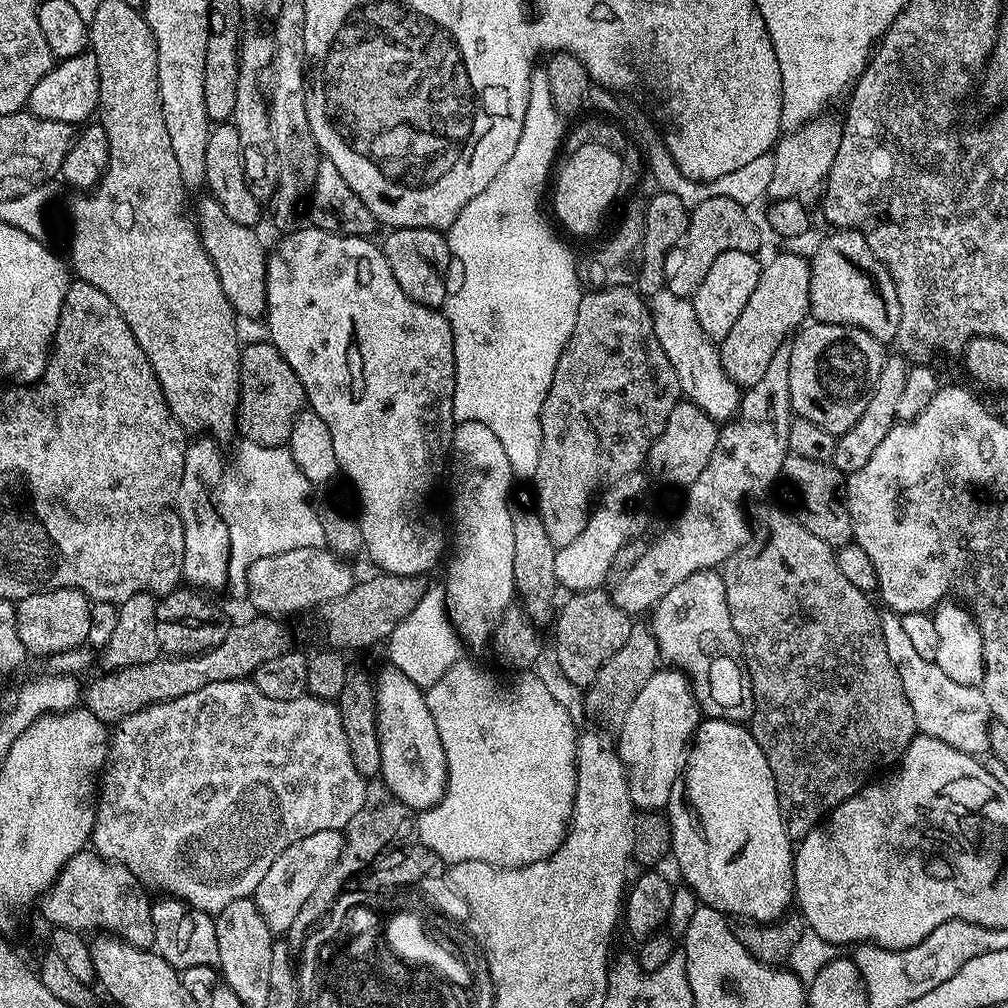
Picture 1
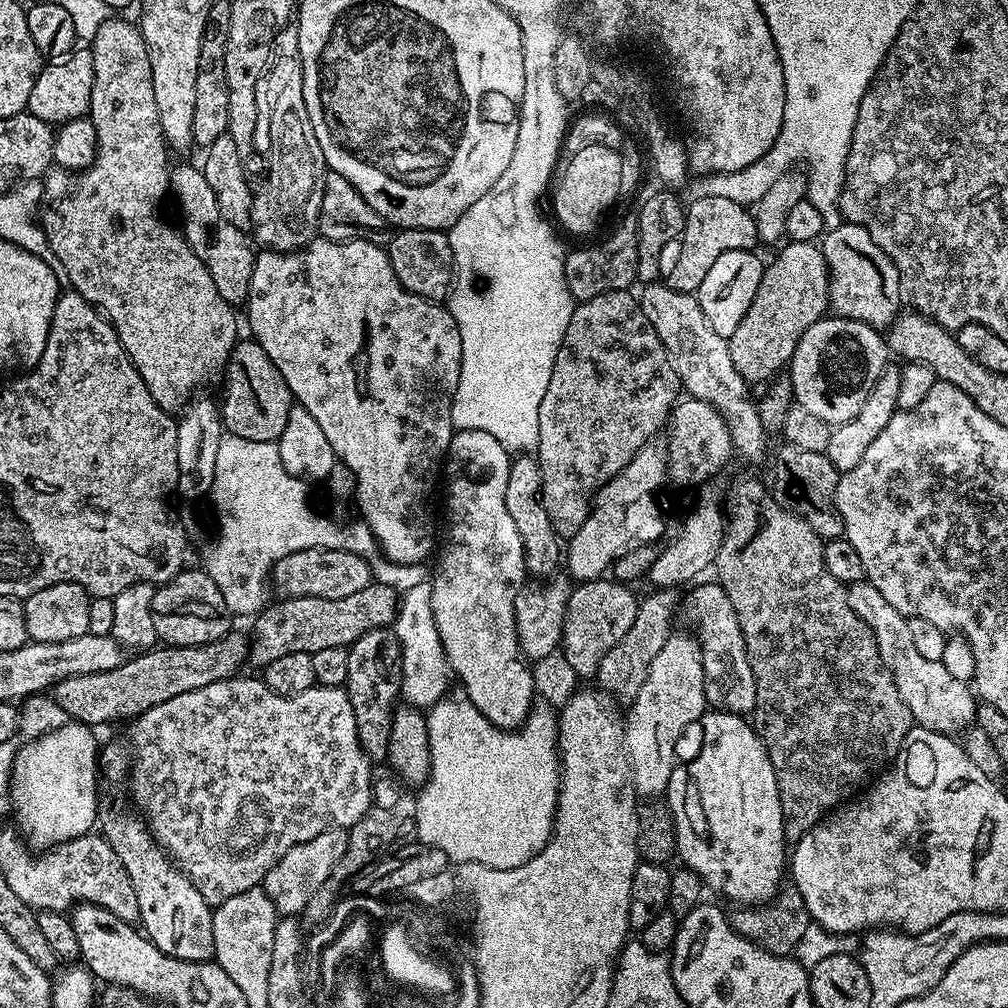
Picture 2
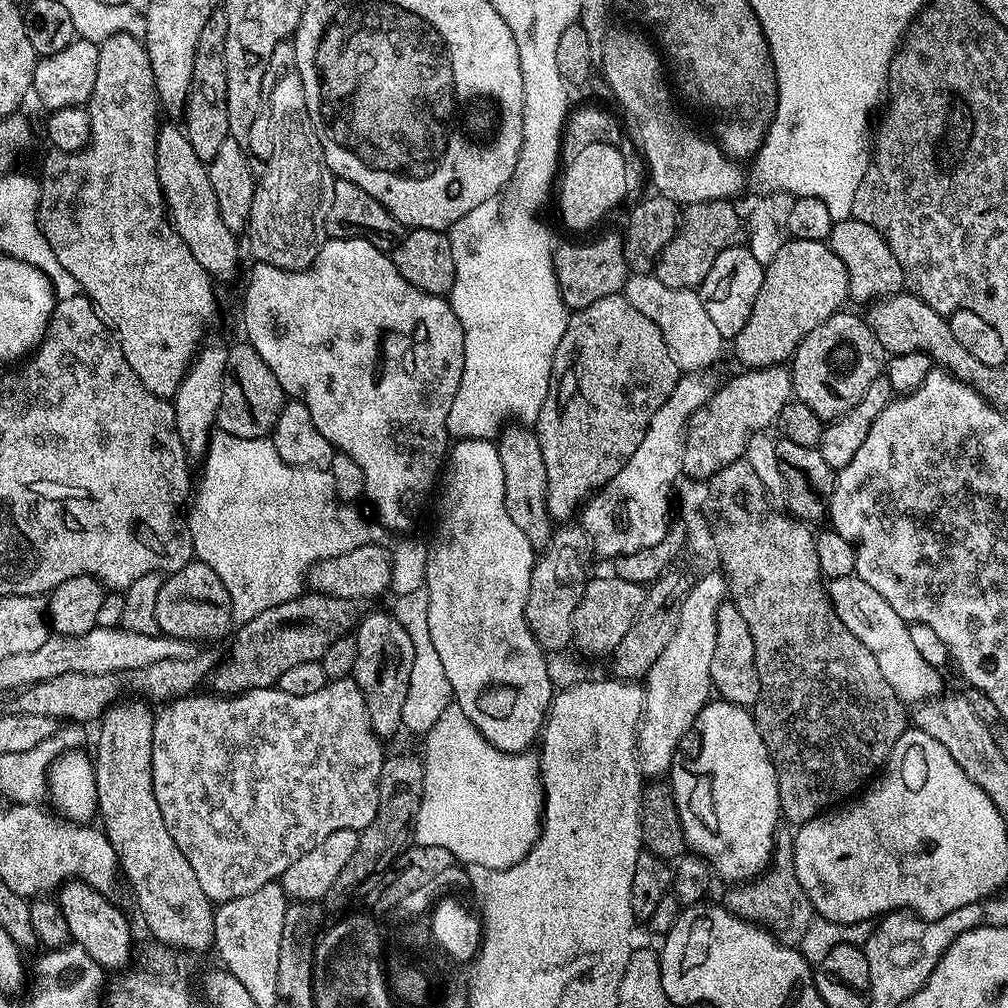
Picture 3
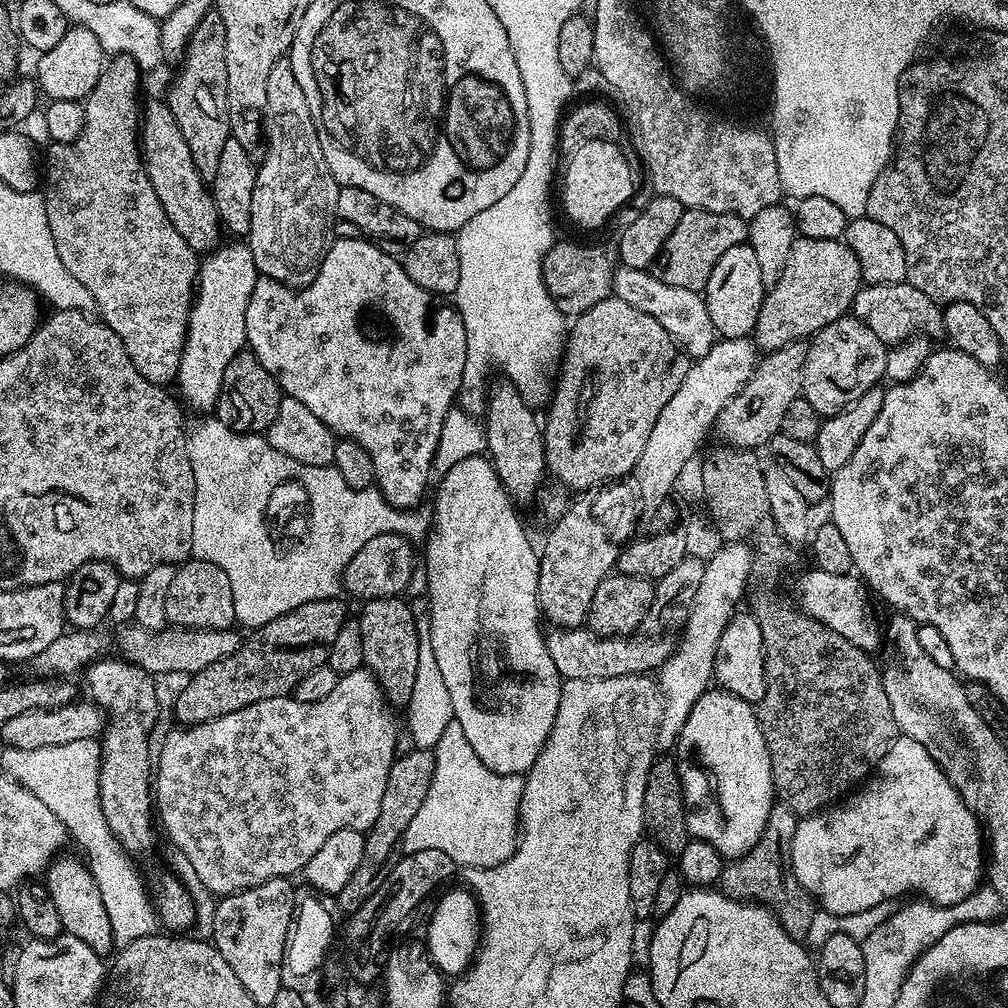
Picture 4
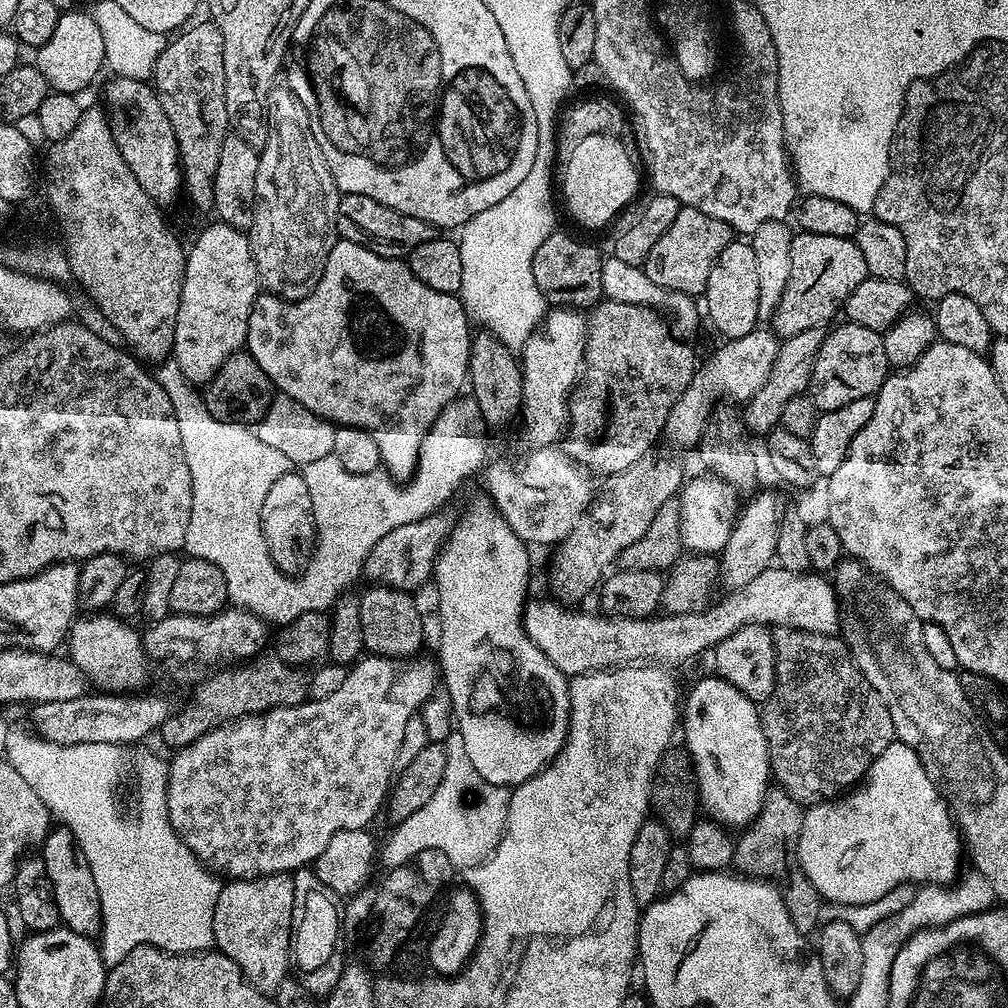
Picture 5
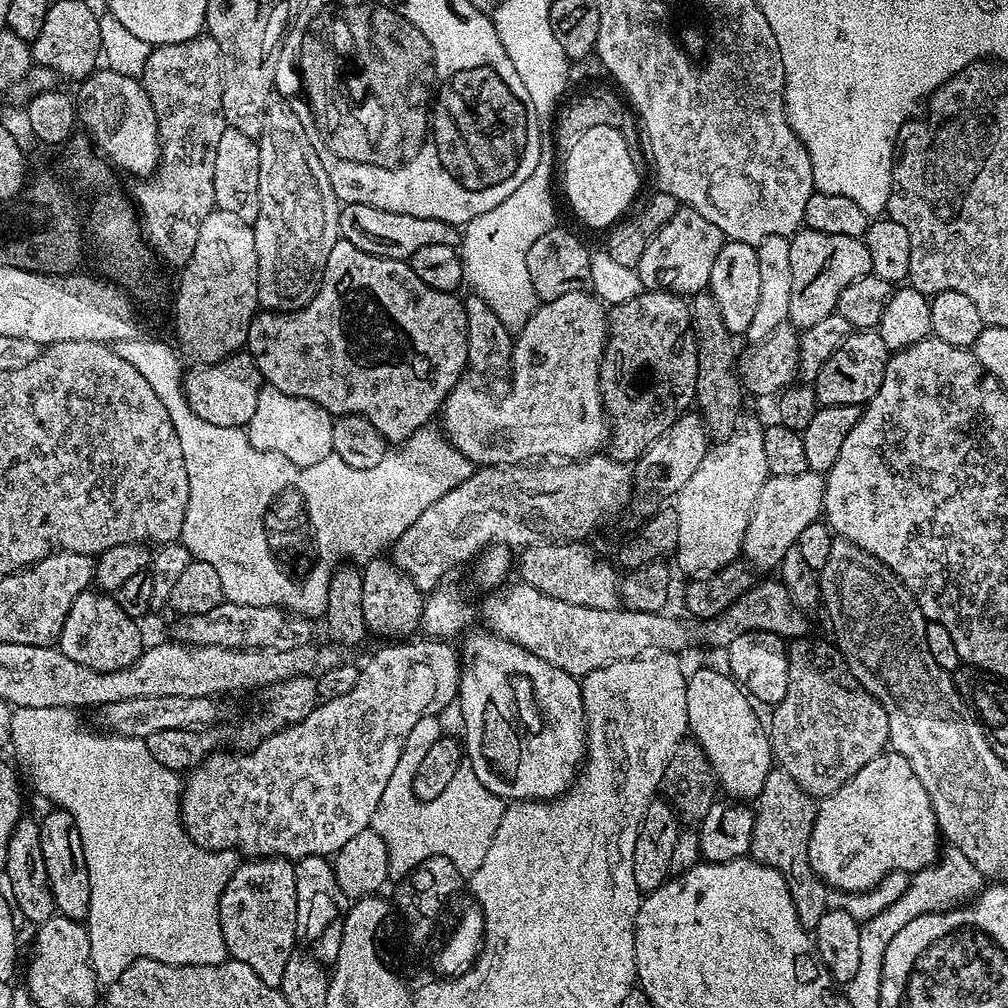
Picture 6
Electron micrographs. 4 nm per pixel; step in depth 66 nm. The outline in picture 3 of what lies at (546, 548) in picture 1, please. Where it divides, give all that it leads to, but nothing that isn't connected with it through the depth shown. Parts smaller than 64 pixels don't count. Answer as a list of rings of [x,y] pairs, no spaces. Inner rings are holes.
[[[505,427],[498,437],[506,510],[510,518],[514,518],[514,526],[518,526],[522,534],[526,534],[533,549],[543,550],[552,540],[554,521],[548,512],[548,483],[546,482],[546,462],[542,458],[542,446],[538,446],[538,438],[531,427],[511,427]]]

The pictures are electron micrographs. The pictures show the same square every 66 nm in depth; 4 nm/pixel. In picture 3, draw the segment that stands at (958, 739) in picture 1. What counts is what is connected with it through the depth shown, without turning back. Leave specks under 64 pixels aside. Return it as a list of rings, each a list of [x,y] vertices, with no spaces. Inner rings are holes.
[[[850,575],[846,578],[834,578],[827,581],[828,597],[832,600],[832,609],[838,614],[838,618],[862,646],[874,654],[874,662],[878,662],[878,670],[886,677],[886,682],[894,690],[898,699],[905,702],[923,702],[933,696],[941,695],[941,673],[926,663],[918,654],[914,641],[910,639],[909,621],[903,620],[898,613],[890,607],[890,602],[869,586],[862,582],[858,575]]]

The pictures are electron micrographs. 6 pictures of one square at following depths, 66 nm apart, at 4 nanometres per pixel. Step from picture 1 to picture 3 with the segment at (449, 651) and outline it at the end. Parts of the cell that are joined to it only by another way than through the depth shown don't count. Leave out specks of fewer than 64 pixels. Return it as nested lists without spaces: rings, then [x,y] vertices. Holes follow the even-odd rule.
[[[422,587],[404,596],[398,596],[392,606],[392,613],[402,625],[406,626],[411,641],[414,642],[414,663],[410,672],[410,685],[406,694],[405,705],[402,706],[402,726],[418,736],[427,735],[440,723],[442,714],[451,707],[454,697],[446,670],[439,661],[438,652],[429,636],[429,592]]]

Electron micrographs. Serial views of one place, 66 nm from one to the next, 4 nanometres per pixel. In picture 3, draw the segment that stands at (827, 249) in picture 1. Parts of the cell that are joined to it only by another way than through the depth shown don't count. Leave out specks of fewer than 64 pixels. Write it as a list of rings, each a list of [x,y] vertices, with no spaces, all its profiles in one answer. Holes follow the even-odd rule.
[[[855,218],[837,220],[832,225],[832,232],[828,235],[826,243],[832,247],[834,254],[838,254],[838,258],[842,258],[846,266],[848,295],[853,301],[857,300],[858,303],[867,305],[869,302],[894,296],[905,287],[904,271],[894,250],[874,226]]]

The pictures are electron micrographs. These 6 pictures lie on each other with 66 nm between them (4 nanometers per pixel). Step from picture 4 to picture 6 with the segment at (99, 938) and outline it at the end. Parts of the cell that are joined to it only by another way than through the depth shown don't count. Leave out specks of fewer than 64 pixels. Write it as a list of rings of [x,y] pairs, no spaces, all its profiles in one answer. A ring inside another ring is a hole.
[[[53,807],[52,812],[39,821],[42,858],[46,858],[46,874],[50,878],[50,890],[54,894],[59,915],[87,921],[90,902],[90,874],[86,870],[86,854],[82,854],[82,838],[78,838],[78,825],[64,808]]]

